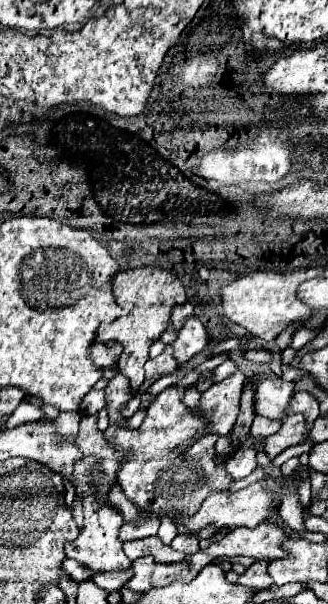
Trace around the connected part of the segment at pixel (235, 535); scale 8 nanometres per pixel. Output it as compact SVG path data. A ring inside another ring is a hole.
M261 523L255 529L237 527L229 535L225 535L219 543L211 545L209 555L211 557L253 557L257 561L267 559L283 559L287 557L281 549L283 539L287 539L285 531L279 525L273 523Z

